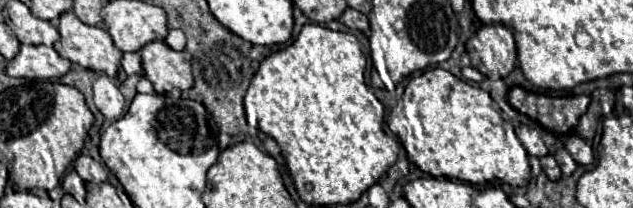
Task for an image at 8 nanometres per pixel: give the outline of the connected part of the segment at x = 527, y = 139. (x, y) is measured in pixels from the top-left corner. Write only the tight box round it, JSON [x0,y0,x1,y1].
[516,124,548,158]

